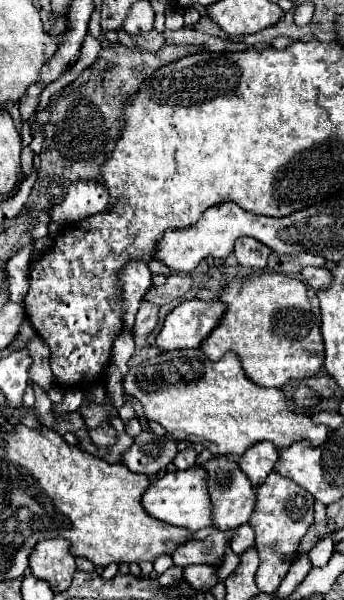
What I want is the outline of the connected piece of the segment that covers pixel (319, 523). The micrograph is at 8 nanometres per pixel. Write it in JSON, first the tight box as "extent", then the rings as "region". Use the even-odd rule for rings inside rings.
{"extent":[291,500,327,562],"region":[[[315,500],[314,503],[314,523],[307,531],[306,535],[302,538],[297,553],[291,558],[291,562],[294,562],[300,552],[307,553],[312,549],[314,544],[324,538],[324,534],[327,529],[326,523],[326,506],[321,502]]]}

